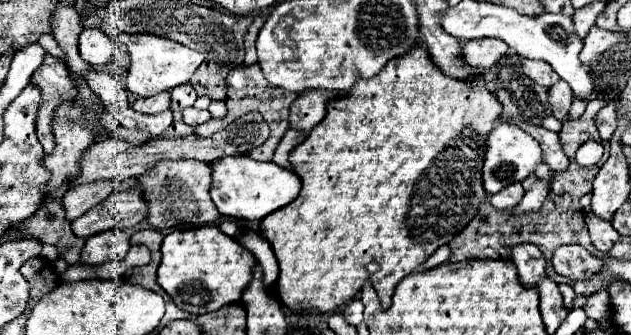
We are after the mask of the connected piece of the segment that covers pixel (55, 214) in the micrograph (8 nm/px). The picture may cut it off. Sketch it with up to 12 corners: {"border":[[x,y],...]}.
{"border":[[50,199],[16,229],[54,245],[68,265],[84,239],[72,233],[64,207]]}

